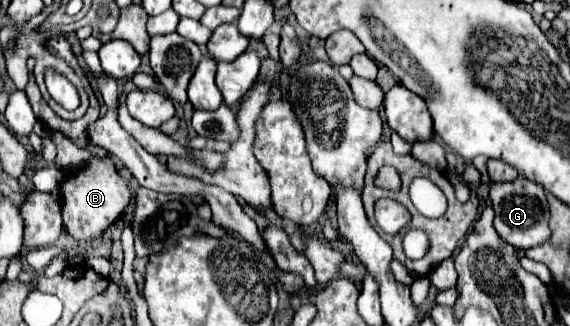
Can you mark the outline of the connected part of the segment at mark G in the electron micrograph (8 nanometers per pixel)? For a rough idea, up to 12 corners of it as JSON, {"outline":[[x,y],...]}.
{"outline":[[492,183],[494,229],[512,247],[550,239],[546,191]]}

